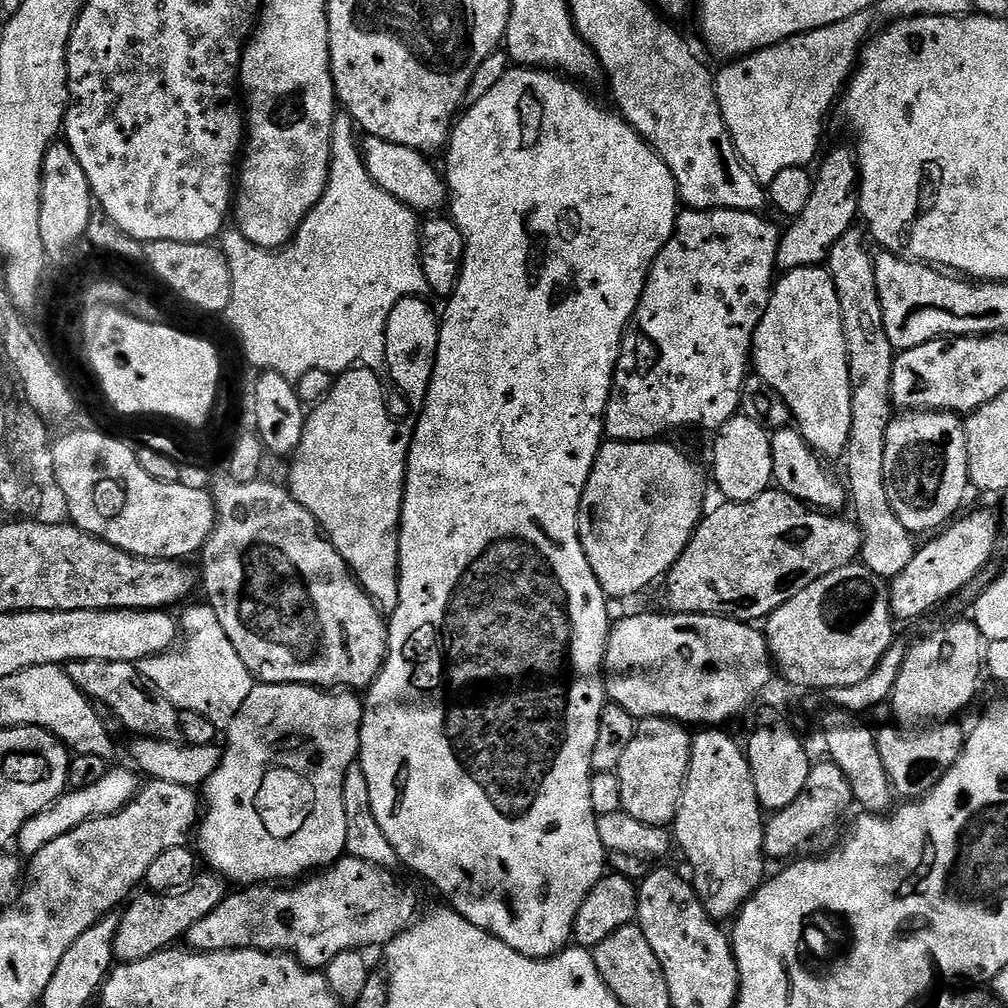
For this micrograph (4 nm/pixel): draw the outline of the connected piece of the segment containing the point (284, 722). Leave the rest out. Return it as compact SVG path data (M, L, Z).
M257 683L250 690L246 702L238 714L226 726L228 741L223 741L224 757L218 770L202 786L202 821L194 840L200 843L199 855L208 863L207 867L225 881L236 886L270 884L273 882L296 882L309 874L315 874L336 863L346 852L346 806L342 806L342 782L346 782L346 770L357 763L360 754L360 731L364 717L364 700L352 690L325 690L312 688L308 684Z

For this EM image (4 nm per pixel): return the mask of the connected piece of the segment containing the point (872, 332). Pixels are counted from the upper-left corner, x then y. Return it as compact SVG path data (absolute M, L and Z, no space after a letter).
M854 226L846 230L846 234L834 242L826 267L834 278L834 290L838 290L838 306L842 310L852 383L850 438L842 457L846 496L850 508L852 504L851 515L862 534L859 559L864 567L890 582L902 574L906 566L910 566L918 544L912 541L915 540L913 533L902 526L898 514L894 514L894 506L890 506L890 494L886 494L886 430L894 415L892 367L897 353L890 338L886 338L882 302L878 298L878 278L874 278L876 261L873 249L868 249L868 244L870 240L863 227Z

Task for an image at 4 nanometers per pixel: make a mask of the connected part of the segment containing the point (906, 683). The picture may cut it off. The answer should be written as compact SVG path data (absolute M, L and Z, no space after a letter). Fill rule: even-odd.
M965 618L942 625L937 632L930 633L925 640L918 641L913 648L909 647L905 651L898 682L890 697L895 723L912 730L917 726L931 726L959 717L956 715L976 696L976 687L980 684L980 670L982 674L982 637L975 623Z

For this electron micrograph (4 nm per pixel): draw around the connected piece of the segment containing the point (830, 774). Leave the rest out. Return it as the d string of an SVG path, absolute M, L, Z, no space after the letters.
M813 763L810 778L806 778L806 786L802 786L802 794L798 794L798 798L794 798L790 806L767 817L764 825L764 855L769 861L787 861L795 857L795 852L803 844L810 843L815 836L820 836L827 828L834 827L847 814L848 807L853 807L852 791L846 774L842 774L837 764L823 763Z

